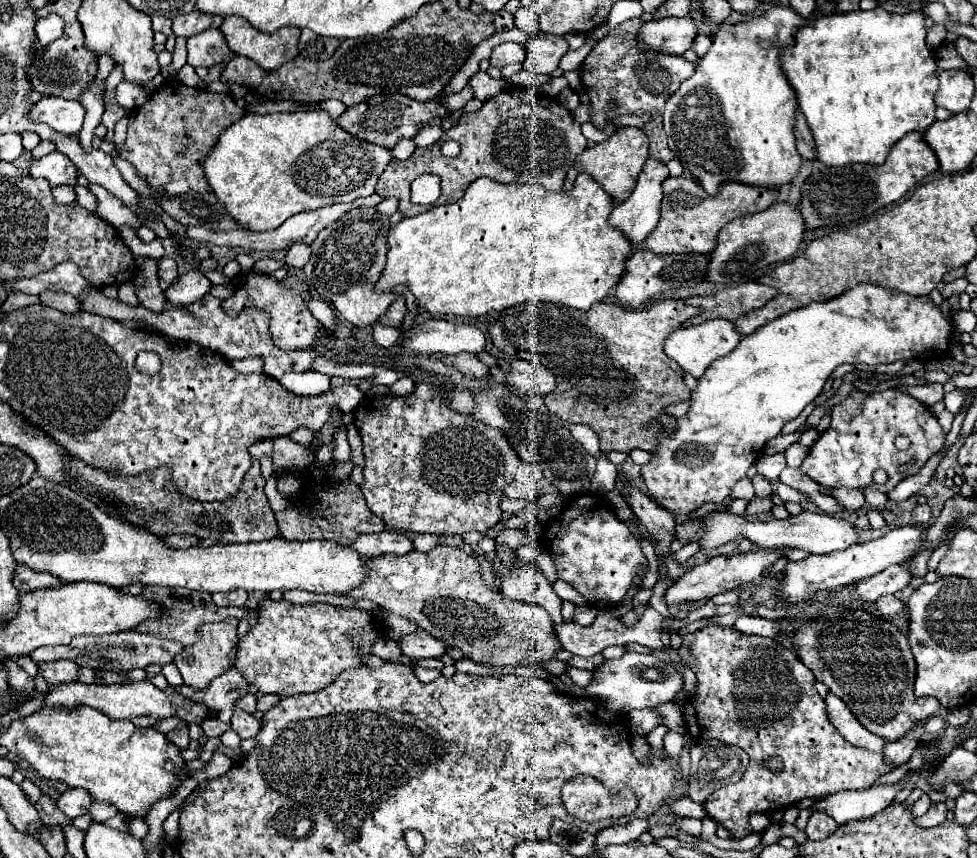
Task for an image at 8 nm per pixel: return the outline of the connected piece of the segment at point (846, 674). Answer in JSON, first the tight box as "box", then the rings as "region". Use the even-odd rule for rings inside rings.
{"box":[790,608,940,742],"region":[[[822,608],[820,620],[806,622],[798,628],[798,632],[790,638],[794,642],[794,648],[798,652],[798,658],[812,670],[818,682],[826,684],[830,692],[840,696],[844,704],[850,708],[850,712],[858,718],[858,722],[870,730],[872,734],[896,742],[904,734],[908,734],[916,722],[922,722],[930,716],[936,716],[940,710],[940,702],[934,698],[916,698],[914,696],[914,676],[916,676],[916,664],[912,658],[912,652],[908,650],[906,636],[888,620],[876,618],[874,614],[860,610],[860,608]]]}

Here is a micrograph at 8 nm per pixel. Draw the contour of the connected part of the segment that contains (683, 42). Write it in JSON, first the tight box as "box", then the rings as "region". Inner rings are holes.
{"box":[640,16,696,56],"region":[[[690,16],[650,20],[640,28],[640,46],[682,56],[688,48],[692,48],[696,32],[696,24]]]}

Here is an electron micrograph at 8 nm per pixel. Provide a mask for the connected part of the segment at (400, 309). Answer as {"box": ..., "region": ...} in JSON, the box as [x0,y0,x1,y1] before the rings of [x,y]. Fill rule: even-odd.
{"box":[380,296,406,326],"region":[[[398,296],[398,298],[390,304],[388,312],[380,318],[380,322],[382,322],[384,326],[400,326],[402,320],[404,320],[404,316],[406,316],[406,300],[404,300],[404,296]]]}

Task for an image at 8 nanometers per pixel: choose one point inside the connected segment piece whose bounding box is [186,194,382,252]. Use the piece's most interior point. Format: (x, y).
(304, 227)

